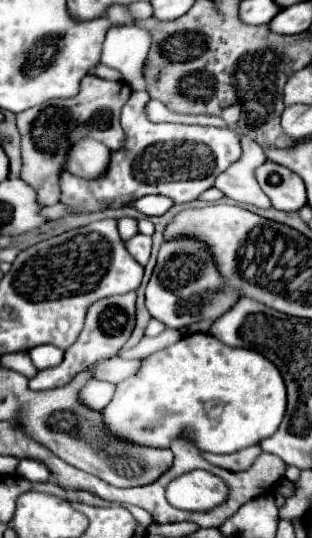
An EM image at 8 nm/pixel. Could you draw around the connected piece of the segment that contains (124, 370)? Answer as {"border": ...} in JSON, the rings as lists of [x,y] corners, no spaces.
{"border":[[[113,356],[109,360],[103,360],[99,364],[95,364],[93,370],[93,378],[95,380],[105,380],[105,382],[121,382],[123,378],[131,376],[137,370],[137,360],[123,360],[119,356]]]}

